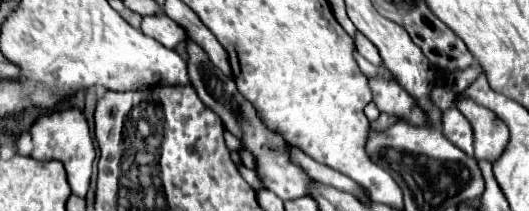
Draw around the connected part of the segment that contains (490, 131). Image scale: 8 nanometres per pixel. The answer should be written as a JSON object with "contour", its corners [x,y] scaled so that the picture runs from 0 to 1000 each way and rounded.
{"contour":[[[864,464],[860,502],[868,531],[890,578],[894,626],[898,626],[898,749],[902,758],[924,758],[928,777],[947,749],[955,720],[955,692],[962,682],[962,616],[958,597],[932,559],[932,540],[898,493],[887,464]]]}

